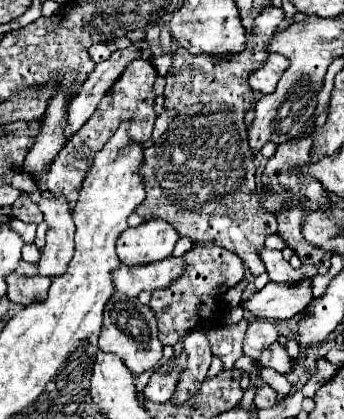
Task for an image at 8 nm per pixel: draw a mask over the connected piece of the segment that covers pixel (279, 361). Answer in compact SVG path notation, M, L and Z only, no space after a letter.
M278 341L272 343L268 349L264 349L264 353L258 357L258 363L260 363L260 367L274 367L282 375L290 373L290 367L292 367L292 361L286 353L286 347L280 345Z

